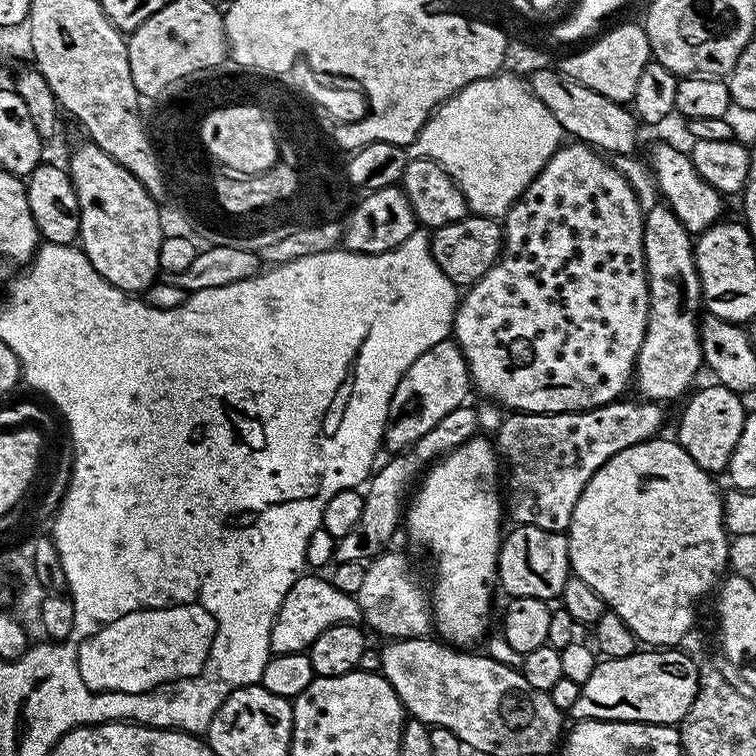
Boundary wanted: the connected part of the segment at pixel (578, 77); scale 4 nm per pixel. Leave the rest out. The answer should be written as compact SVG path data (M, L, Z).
M639 23L620 24L609 30L605 36L600 36L589 48L576 52L558 64L559 71L565 76L574 78L574 82L582 82L590 90L598 90L611 100L621 102L631 101L634 86L638 86L638 77L650 59L648 34Z

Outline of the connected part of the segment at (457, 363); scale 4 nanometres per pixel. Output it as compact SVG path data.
M451 339L430 346L426 354L418 354L418 358L410 362L410 370L402 374L394 390L394 398L390 398L383 447L388 447L392 454L404 452L438 425L446 414L464 406L468 400L468 388L470 392L468 363L462 350Z

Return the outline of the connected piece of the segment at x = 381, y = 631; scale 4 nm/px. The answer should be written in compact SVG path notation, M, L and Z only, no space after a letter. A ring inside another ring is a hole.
M388 550L370 560L365 568L365 580L355 594L363 623L378 635L388 636L384 638L389 641L427 637L434 624L432 613L426 603L425 589L423 592L419 582L412 577L407 558L400 552Z

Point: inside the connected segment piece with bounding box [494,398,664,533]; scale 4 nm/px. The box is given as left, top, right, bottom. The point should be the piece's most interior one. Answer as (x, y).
(551, 456)

